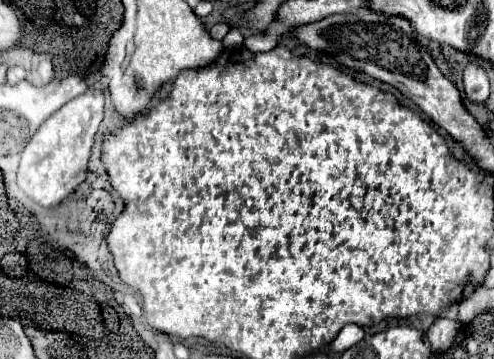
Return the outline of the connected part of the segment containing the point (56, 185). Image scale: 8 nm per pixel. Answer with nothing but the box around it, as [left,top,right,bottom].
[17,85,105,207]

